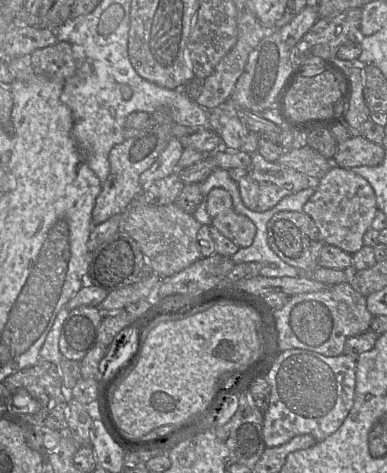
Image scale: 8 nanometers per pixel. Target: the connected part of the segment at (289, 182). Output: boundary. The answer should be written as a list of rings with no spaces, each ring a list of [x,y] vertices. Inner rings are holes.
[[[254,152],[252,165],[238,182],[244,205],[251,211],[272,209],[286,196],[309,187],[317,188],[318,179],[304,175],[277,162],[269,162],[259,152]]]

